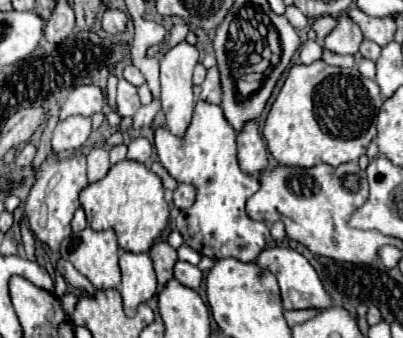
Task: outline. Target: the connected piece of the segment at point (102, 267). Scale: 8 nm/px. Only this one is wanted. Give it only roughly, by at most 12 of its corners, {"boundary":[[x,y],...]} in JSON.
{"boundary":[[86,227],[60,255],[98,289],[120,285],[114,231]]}

